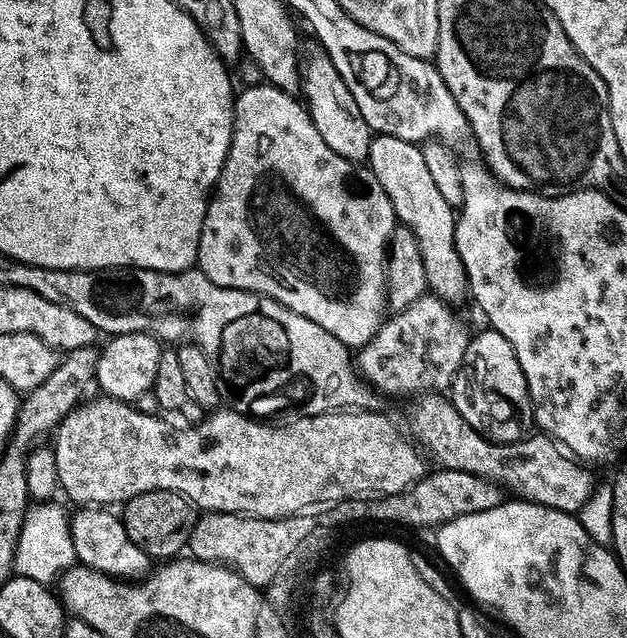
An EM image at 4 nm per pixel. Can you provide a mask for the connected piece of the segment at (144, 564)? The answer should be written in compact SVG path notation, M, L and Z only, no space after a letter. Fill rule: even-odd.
M82 506L71 513L70 533L75 559L85 568L119 579L137 582L152 570L152 560L128 538L121 517L102 506Z

